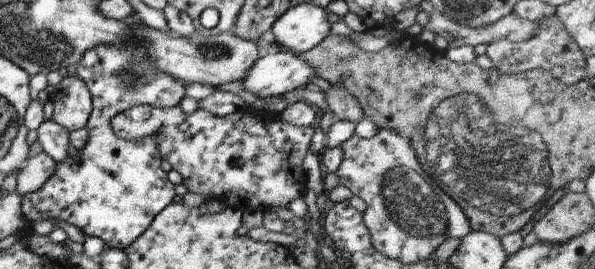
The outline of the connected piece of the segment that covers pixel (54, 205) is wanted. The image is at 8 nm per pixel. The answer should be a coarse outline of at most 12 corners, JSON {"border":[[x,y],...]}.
{"border":[[147,43],[84,50],[89,131],[21,216],[123,250],[174,197],[151,142],[110,120],[179,105]]}

